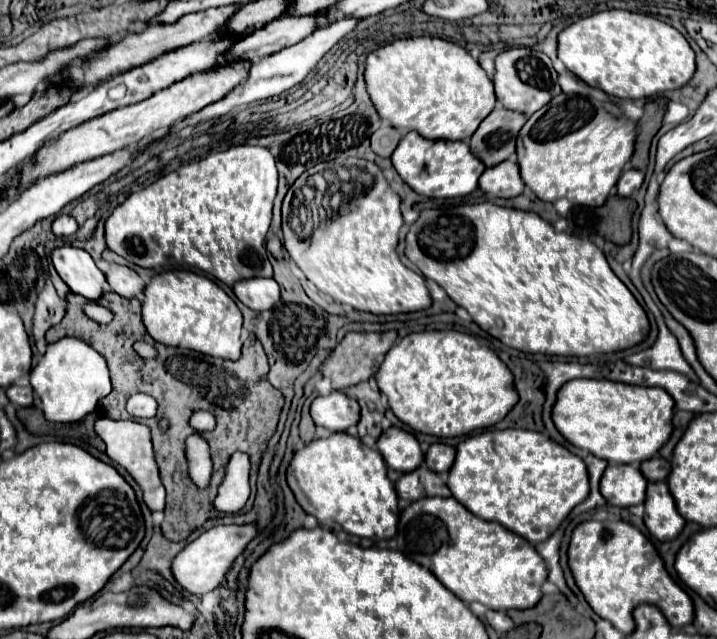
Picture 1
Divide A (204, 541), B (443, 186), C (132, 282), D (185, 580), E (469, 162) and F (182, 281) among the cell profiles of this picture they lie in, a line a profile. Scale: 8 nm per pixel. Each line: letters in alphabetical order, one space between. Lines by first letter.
A D
B E
C
F

